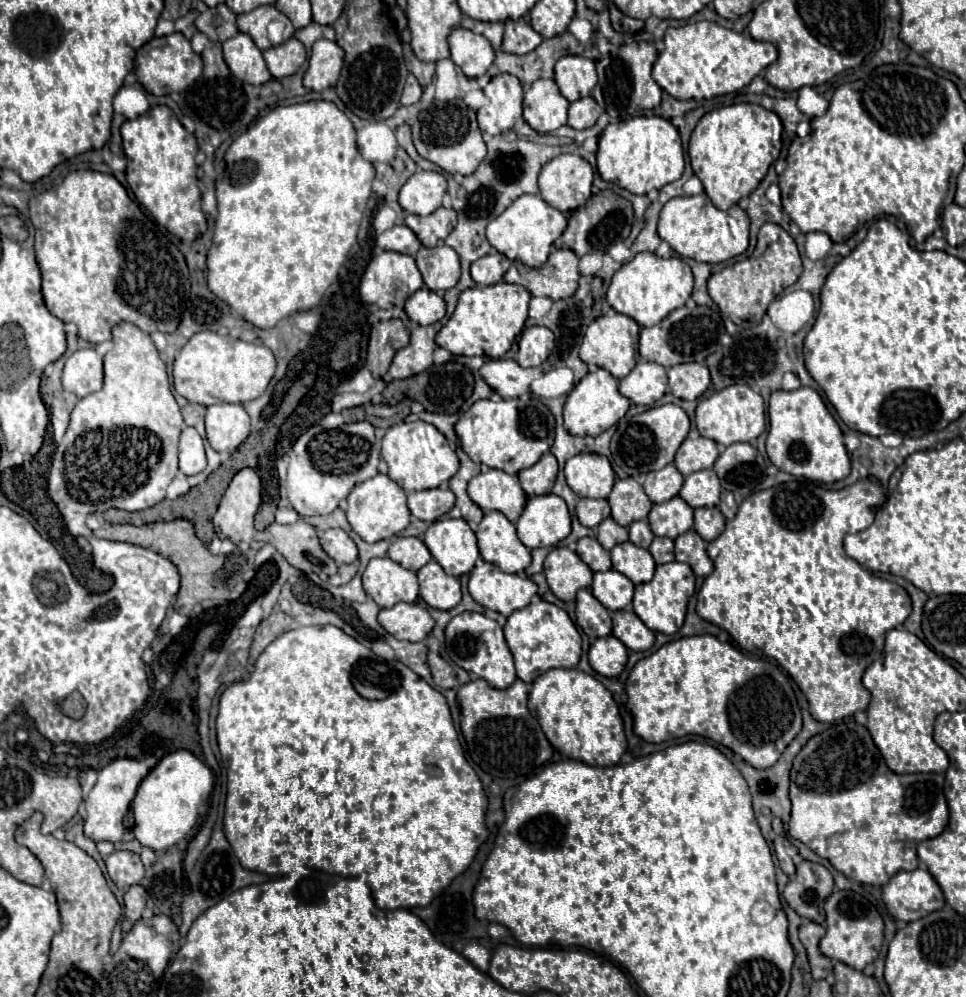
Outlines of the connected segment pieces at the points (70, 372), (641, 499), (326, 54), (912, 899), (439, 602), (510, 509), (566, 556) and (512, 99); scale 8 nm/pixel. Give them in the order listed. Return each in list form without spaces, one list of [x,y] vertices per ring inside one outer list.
[[[94,348],[76,350],[64,364],[62,386],[78,398],[98,392],[102,388],[102,356]]]
[[[634,478],[618,480],[608,496],[608,502],[612,508],[612,518],[620,526],[630,526],[636,520],[644,520],[652,508],[642,484],[638,484]]]
[[[318,40],[312,46],[312,54],[308,58],[308,70],[304,74],[304,86],[308,90],[320,92],[336,84],[340,76],[340,68],[344,62],[344,50],[332,40]]]
[[[928,870],[898,872],[882,886],[882,900],[896,920],[912,922],[944,908],[946,900]]]
[[[430,560],[416,574],[420,582],[420,596],[430,608],[450,610],[460,602],[462,594],[458,578],[448,576],[436,560]]]
[[[486,470],[468,482],[468,496],[482,510],[498,510],[512,524],[520,518],[526,506],[526,494],[520,488],[518,476],[502,470]]]
[[[554,548],[544,562],[544,576],[556,598],[570,602],[580,588],[592,584],[592,570],[580,560],[580,556],[568,548]]]
[[[512,74],[494,76],[484,88],[486,104],[478,110],[480,130],[488,134],[502,134],[514,126],[522,116],[522,86]]]

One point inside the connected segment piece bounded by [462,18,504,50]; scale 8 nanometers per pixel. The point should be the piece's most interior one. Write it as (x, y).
(493, 31)

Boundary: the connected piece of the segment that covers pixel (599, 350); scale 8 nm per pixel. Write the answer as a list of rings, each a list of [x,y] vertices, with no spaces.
[[[610,312],[610,314],[604,314],[600,318],[596,318],[586,334],[584,334],[584,340],[582,340],[582,346],[580,346],[580,358],[586,362],[586,364],[594,364],[598,368],[604,368],[608,370],[614,378],[624,378],[636,364],[636,348],[638,348],[638,332],[640,332],[640,326],[624,316],[624,314],[618,314],[618,312]]]

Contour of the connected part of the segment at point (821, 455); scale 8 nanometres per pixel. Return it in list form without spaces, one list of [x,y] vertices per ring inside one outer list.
[[[798,388],[792,392],[772,392],[768,402],[768,418],[770,430],[766,438],[766,452],[778,470],[824,484],[838,482],[850,474],[850,456],[844,446],[842,430],[816,390]]]

